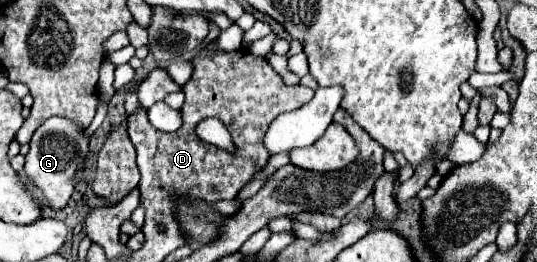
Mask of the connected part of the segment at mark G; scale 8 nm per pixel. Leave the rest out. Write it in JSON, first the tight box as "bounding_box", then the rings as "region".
{"bounding_box":[26,118,88,210],"region":[[[48,118],[32,136],[30,152],[26,154],[26,176],[44,192],[50,202],[50,208],[60,210],[68,204],[74,186],[76,186],[76,170],[84,164],[88,156],[88,142],[84,128],[70,122],[68,118]]]}

